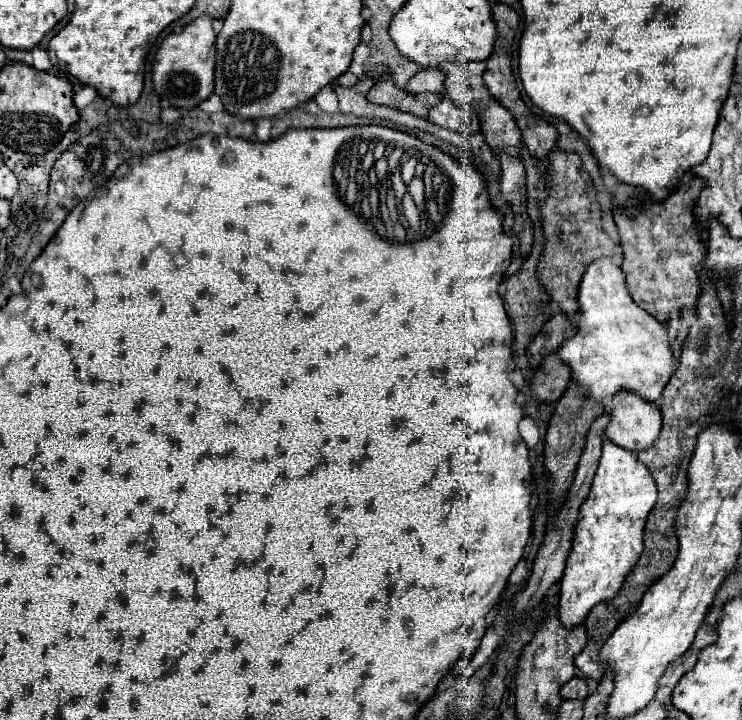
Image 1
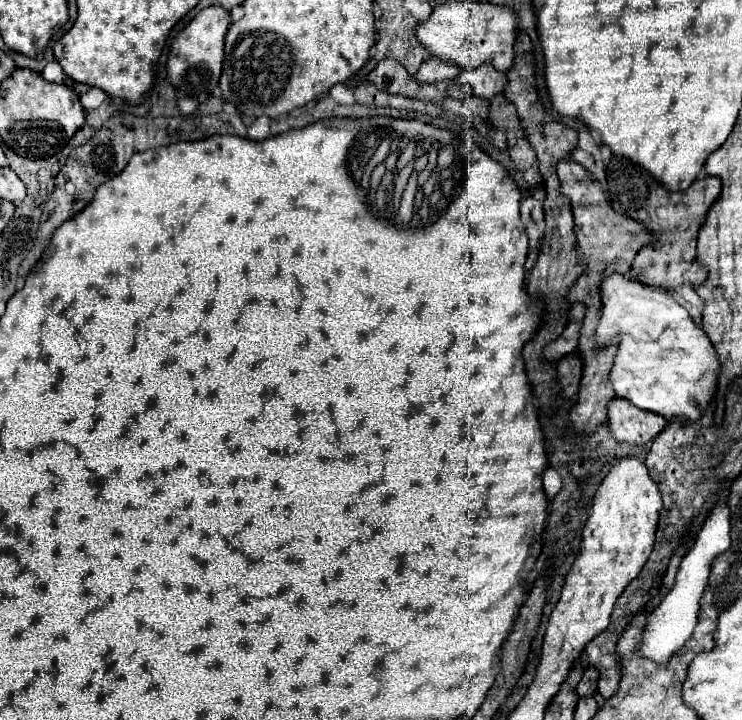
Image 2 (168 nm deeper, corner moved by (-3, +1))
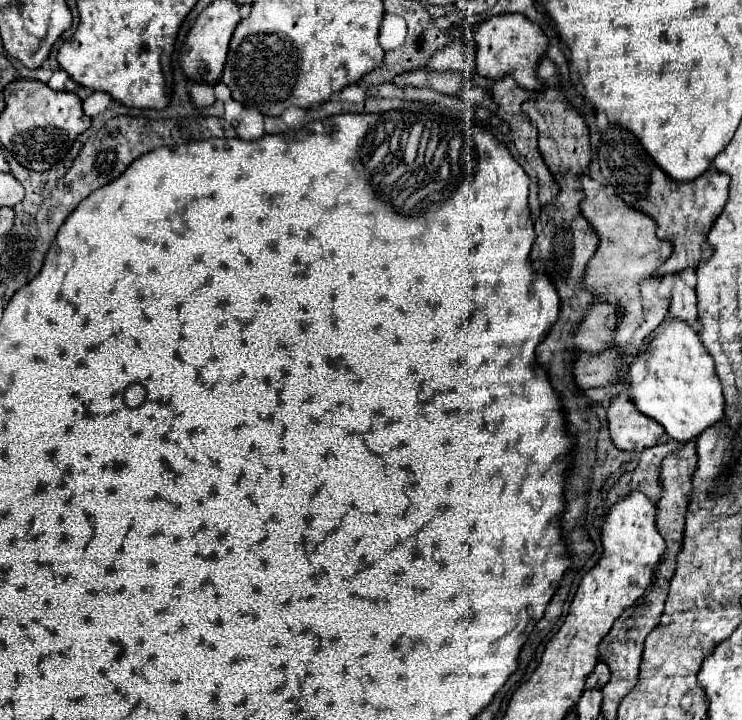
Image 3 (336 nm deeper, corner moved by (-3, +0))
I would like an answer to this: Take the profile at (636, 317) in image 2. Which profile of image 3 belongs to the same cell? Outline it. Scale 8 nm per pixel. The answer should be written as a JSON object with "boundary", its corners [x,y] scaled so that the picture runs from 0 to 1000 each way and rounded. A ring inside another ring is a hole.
{"boundary":[[[899,440],[883,465],[867,479],[850,504],[845,540],[856,565],[894,590],[896,601],[915,615],[942,607],[953,593],[977,582],[974,535],[964,515],[958,490],[923,446]]]}

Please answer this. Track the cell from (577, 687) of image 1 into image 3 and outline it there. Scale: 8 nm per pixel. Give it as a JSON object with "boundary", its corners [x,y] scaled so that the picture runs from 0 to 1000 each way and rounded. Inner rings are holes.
{"boundary":[[[807,915],[805,926],[799,929],[796,940],[791,943],[791,957],[796,957],[796,954],[807,954],[807,957],[810,957],[810,954],[813,954],[813,951],[821,946],[821,940],[823,940],[823,935],[821,935],[821,926],[818,926],[818,921]]]}

